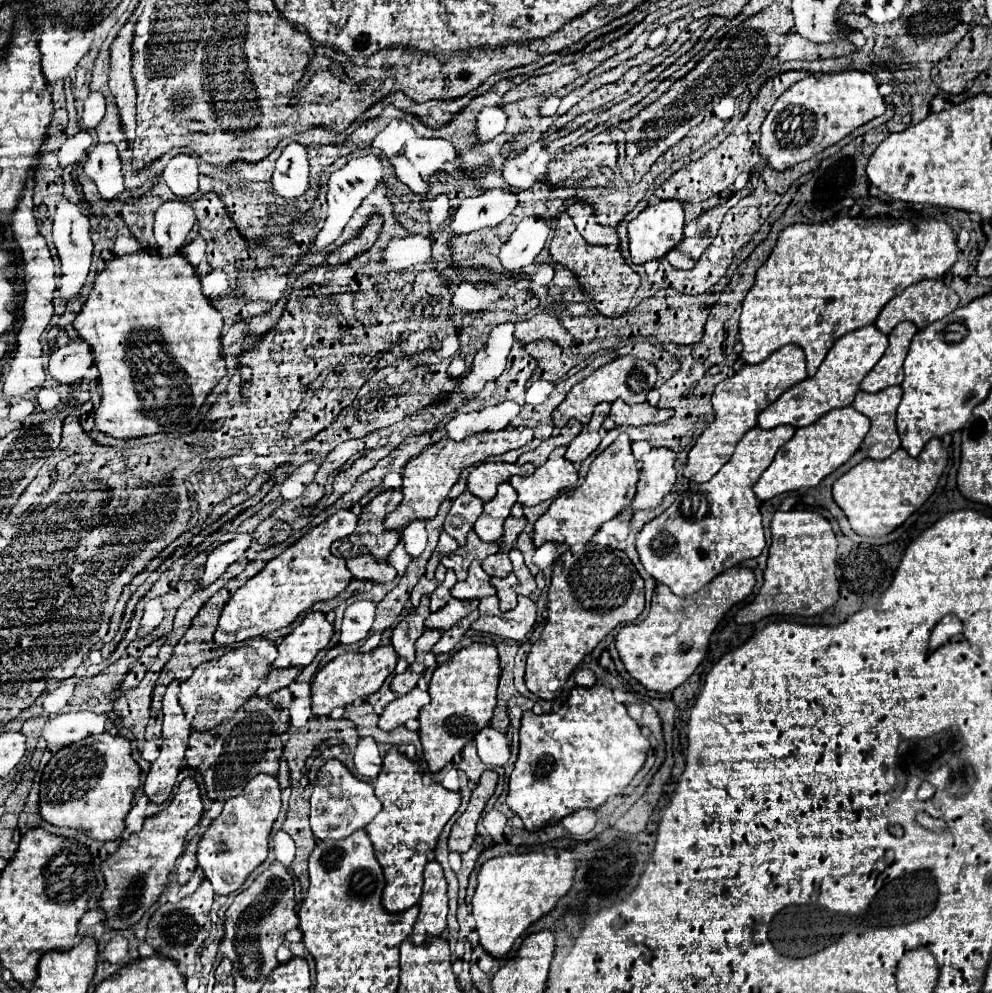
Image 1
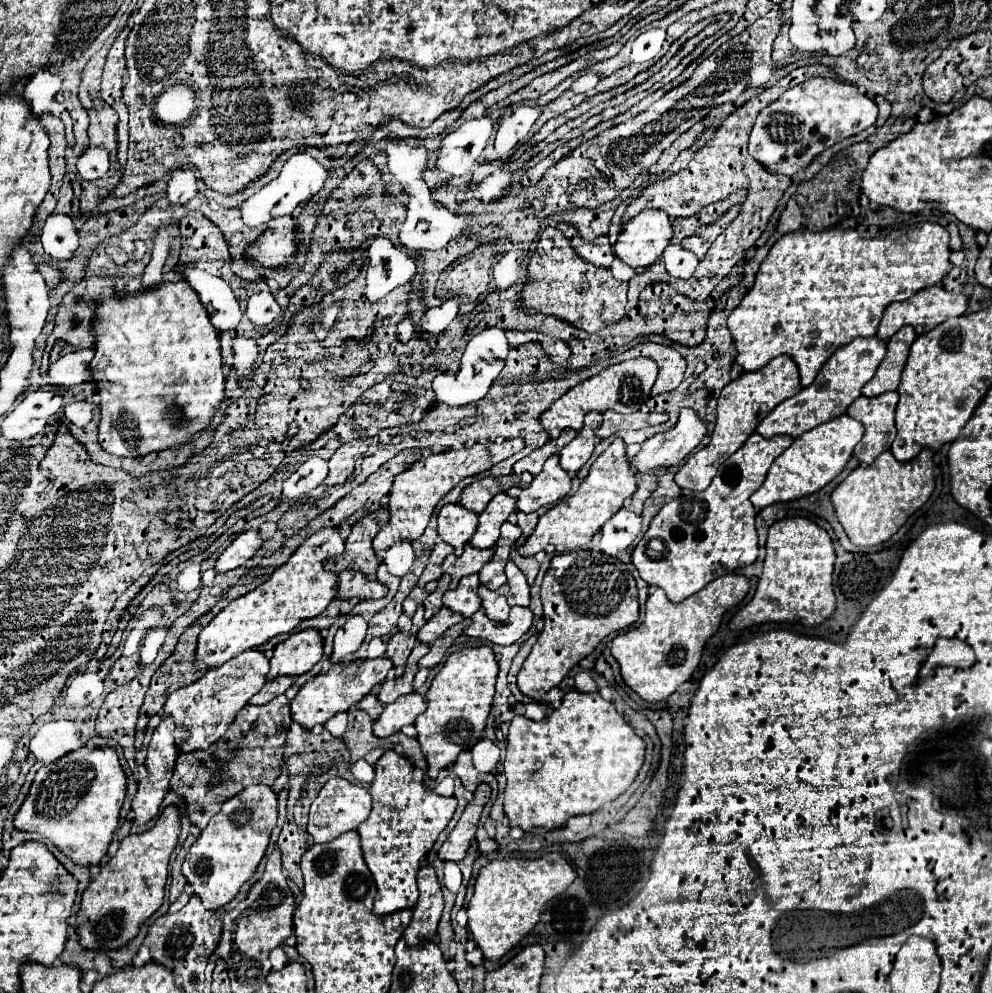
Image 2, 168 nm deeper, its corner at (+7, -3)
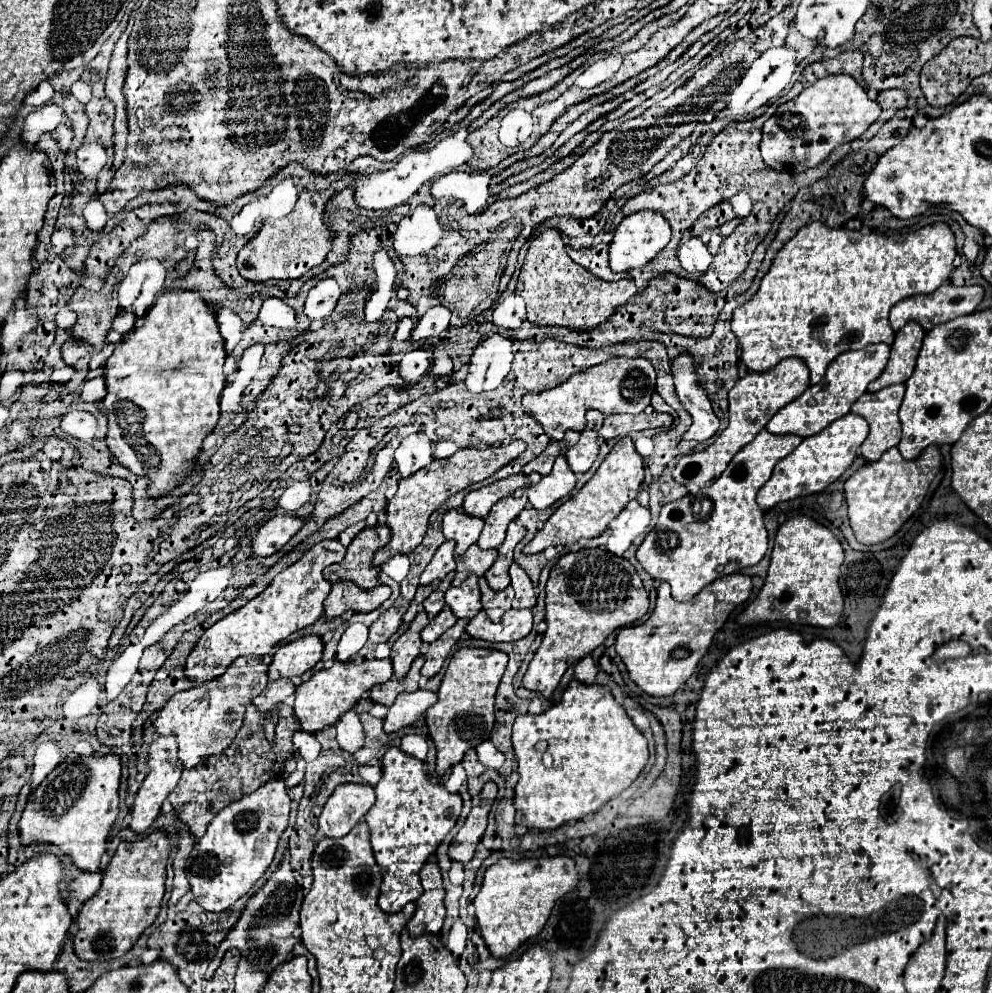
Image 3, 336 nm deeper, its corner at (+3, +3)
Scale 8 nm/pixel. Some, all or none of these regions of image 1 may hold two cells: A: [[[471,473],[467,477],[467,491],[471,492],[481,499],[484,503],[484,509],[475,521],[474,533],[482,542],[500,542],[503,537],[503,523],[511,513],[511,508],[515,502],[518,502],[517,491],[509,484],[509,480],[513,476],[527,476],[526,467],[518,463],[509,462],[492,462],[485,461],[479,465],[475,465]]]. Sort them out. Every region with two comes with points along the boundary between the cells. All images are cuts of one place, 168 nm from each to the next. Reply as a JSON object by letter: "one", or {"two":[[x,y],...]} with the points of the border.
{"A":{"two":[[508,481],[500,483],[496,487],[493,497],[484,503]]}}

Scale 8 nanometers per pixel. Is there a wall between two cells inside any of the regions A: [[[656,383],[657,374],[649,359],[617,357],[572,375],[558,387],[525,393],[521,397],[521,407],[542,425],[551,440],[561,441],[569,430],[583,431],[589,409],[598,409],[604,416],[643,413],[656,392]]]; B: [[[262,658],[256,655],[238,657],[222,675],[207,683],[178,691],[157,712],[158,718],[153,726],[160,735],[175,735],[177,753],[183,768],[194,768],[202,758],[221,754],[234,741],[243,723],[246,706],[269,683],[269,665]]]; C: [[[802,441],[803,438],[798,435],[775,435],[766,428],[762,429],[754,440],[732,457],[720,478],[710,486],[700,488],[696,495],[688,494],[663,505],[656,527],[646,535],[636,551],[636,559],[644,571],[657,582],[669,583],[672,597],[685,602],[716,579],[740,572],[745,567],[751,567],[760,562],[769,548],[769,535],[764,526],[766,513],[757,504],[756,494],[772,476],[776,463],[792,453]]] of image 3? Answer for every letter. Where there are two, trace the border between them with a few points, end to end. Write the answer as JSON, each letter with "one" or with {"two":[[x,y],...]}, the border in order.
{"A":"one","B":"one","C":"one"}

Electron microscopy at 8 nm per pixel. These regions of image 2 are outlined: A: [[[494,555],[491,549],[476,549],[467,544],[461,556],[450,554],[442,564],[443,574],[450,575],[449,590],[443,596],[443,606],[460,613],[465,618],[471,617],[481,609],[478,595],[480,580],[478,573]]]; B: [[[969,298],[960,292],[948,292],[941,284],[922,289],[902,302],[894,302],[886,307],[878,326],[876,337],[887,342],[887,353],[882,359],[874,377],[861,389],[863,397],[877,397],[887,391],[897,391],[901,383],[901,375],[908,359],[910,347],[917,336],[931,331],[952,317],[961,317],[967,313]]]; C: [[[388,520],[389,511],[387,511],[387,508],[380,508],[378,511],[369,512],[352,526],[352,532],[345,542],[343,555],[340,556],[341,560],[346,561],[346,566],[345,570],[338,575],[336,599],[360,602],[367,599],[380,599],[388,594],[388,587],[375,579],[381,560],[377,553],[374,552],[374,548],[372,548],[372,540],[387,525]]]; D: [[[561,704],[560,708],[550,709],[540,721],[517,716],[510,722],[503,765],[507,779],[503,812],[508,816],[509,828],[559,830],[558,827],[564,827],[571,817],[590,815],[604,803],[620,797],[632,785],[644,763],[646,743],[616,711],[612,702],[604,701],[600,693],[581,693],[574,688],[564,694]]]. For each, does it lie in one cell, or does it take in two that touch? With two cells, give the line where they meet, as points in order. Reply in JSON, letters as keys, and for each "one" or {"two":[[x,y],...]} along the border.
{"A":{"two":[[477,574],[467,574],[453,589],[449,590]]},"B":{"two":[[917,335],[910,325],[905,324],[886,341]]},"C":{"two":[[345,570],[357,570],[368,578],[374,578]]},"D":"one"}

